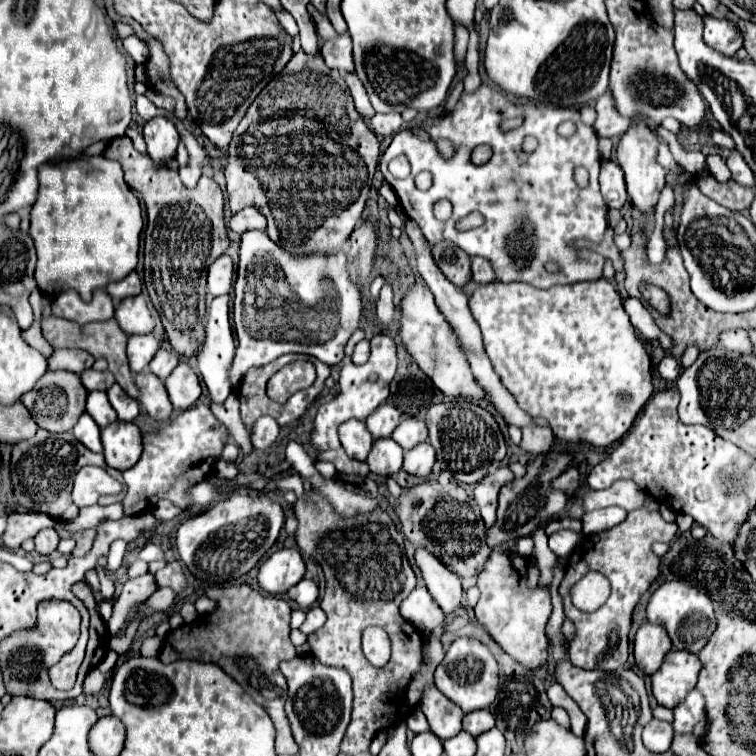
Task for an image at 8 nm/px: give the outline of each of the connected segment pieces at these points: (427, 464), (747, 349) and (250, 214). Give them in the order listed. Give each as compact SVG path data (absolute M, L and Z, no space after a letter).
M426 441L426 443L420 443L414 449L406 451L402 469L410 475L426 479L432 473L434 461L436 461L436 451L432 451L432 445Z
M736 329L736 331L726 331L724 335L726 335L726 341L722 343L722 335L720 335L720 345L726 347L728 351L734 351L734 353L754 353L750 337L748 337L748 331Z
M246 207L232 217L232 229L242 229L242 233L250 229L266 229L266 217L256 207Z

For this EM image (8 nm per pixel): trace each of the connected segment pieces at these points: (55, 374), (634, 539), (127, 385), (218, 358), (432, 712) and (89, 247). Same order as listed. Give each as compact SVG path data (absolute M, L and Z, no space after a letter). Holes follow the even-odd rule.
M46 371L42 379L36 383L36 387L24 393L20 401L26 405L38 427L52 433L62 433L62 431L70 431L76 425L78 417L86 409L86 397L88 397L88 389L82 385L80 375L72 371Z
M636 509L630 511L628 517L608 531L600 531L596 535L584 535L580 543L574 547L572 555L566 563L566 575L560 583L560 595L564 597L564 615L576 627L574 637L568 643L568 657L580 669L600 669L600 671L616 671L628 659L628 633L632 625L632 611L638 605L642 593L646 593L656 577L660 575L660 557L652 553L654 541L672 541L678 525L662 519L658 511ZM588 571L600 571L610 579L612 593L608 601L594 613L578 611L570 603L570 587L580 581Z
M42 317L40 319L40 327L42 327L42 335L46 337L46 341L54 347L54 349L62 349L62 347L70 347L70 349L82 349L82 351L88 351L90 355L94 355L96 359L98 357L104 357L108 361L108 371L112 371L116 375L116 383L132 397L138 401L140 397L140 391L134 383L134 377L130 373L130 367L128 367L128 359L126 359L126 341L128 341L128 335L118 327L116 319L108 319L108 321L102 321L102 323L88 323L88 325L76 325L72 321L66 321L62 317Z
M220 295L220 297L214 297L212 303L208 305L208 313L206 313L206 341L204 341L202 349L198 351L198 369L202 373L202 379L204 379L206 387L208 387L212 403L224 403L226 397L232 393L232 385L228 381L228 369L232 365L236 345L234 345L230 321L228 321L228 303L230 303L230 297L228 295Z
M426 687L420 709L426 715L432 733L436 733L442 741L462 731L462 709L446 695L442 695L436 687Z
M84 155L74 161L64 161L62 165L40 165L38 179L40 193L30 211L30 237L38 253L34 279L46 297L52 299L67 289L74 289L84 301L90 301L96 287L104 289L108 283L124 279L124 275L136 269L144 221L140 201L124 183L120 163L104 155Z

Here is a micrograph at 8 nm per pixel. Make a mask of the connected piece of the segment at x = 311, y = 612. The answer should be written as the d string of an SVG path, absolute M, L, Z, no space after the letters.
M314 605L312 609L308 609L308 613L306 613L306 621L302 623L300 631L306 633L306 635L310 635L310 633L314 633L316 629L320 629L320 627L324 625L324 621L326 621L324 611L322 611L318 605Z

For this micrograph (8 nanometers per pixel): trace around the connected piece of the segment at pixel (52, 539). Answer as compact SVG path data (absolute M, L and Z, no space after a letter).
M42 529L36 535L36 551L40 555L50 555L50 553L56 551L58 541L60 541L60 537L58 537L58 533L54 529Z

